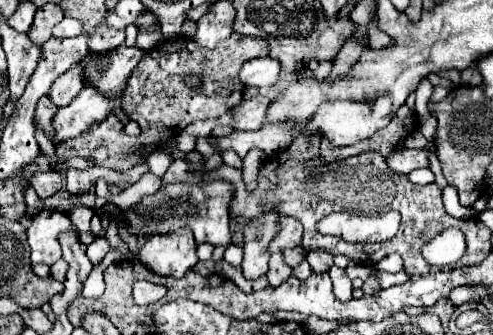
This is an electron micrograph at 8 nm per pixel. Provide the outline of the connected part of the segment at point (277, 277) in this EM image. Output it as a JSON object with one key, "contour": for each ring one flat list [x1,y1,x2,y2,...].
{"contour":[[275,251,271,253,271,261,269,261,269,271,267,271,267,277,269,277,269,285,275,287,275,285,281,285,287,277,291,275,291,267,283,263,283,253,281,251]]}

